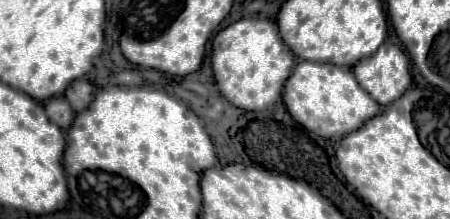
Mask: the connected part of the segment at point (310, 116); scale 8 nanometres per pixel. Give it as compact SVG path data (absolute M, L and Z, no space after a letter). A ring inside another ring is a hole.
M300 61L284 83L282 99L296 123L324 139L342 139L346 133L358 129L362 121L378 113L378 103L358 85L354 73L348 67L338 67L332 63Z

